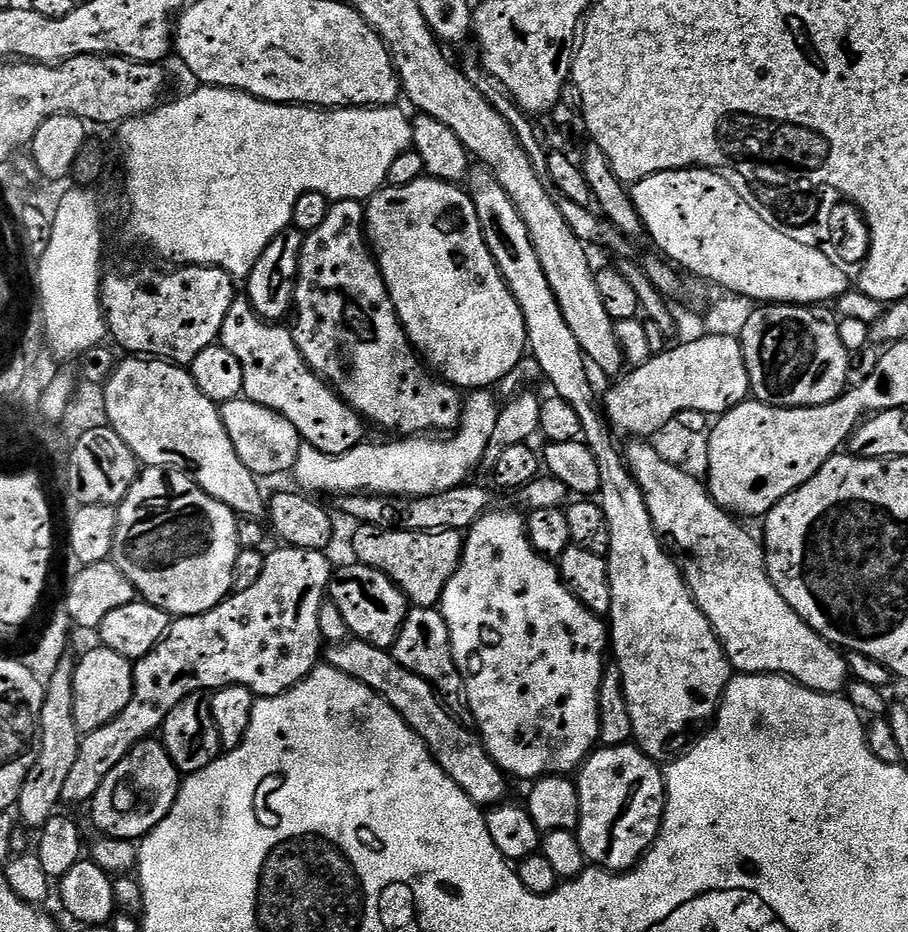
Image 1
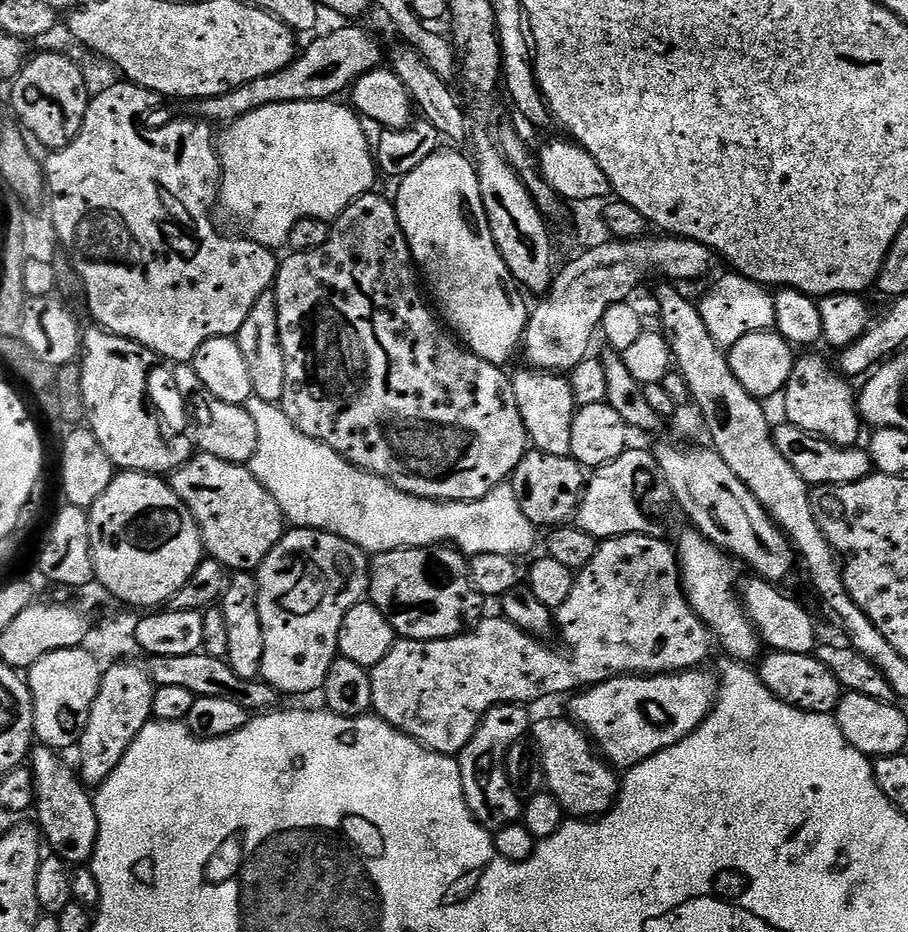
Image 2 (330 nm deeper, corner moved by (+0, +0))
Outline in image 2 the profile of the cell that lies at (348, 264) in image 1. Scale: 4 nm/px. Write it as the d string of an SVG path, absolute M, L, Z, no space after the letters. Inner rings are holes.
M373 190L360 196L343 214L331 221L330 238L326 238L325 244L318 246L318 250L292 252L285 260L283 257L279 261L274 291L278 302L278 330L282 338L282 350L286 354L286 390L279 405L286 418L290 418L290 422L294 422L294 426L298 426L302 434L330 446L330 450L349 460L355 468L381 476L406 494L427 500L481 500L486 494L490 494L490 490L511 477L518 462L522 462L524 453L530 448L528 431L518 410L509 373L504 373L505 369L501 365L491 364L475 356L438 319L422 291L412 251L398 222L396 205L389 197L387 200L378 193L379 191Z

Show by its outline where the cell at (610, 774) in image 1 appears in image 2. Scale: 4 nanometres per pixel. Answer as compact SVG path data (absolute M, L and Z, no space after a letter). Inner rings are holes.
M560 716L537 719L530 729L530 740L540 752L547 791L558 798L569 817L599 818L611 810L620 795L621 777L617 769L597 751L588 733L579 724L568 718L563 720Z

